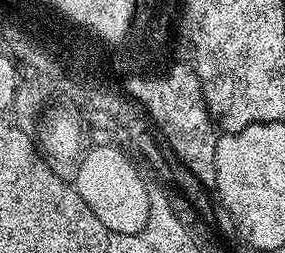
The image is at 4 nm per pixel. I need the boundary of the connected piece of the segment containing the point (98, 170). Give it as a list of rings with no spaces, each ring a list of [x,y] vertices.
[[[93,147],[80,162],[73,179],[75,193],[97,214],[97,218],[110,232],[136,236],[149,222],[151,194],[149,184],[130,159],[126,151],[116,147]]]

